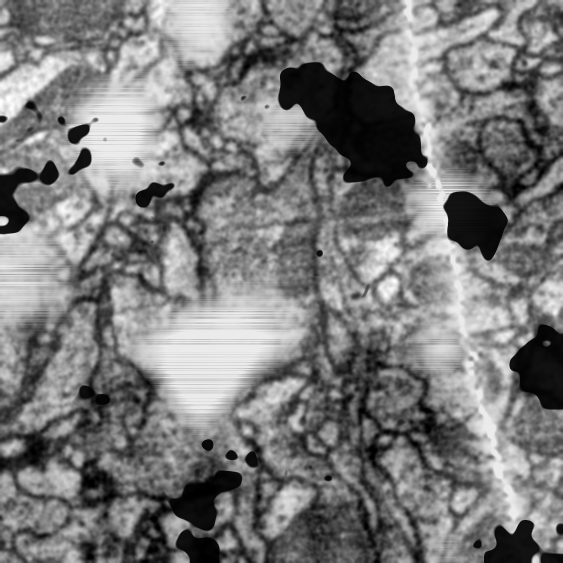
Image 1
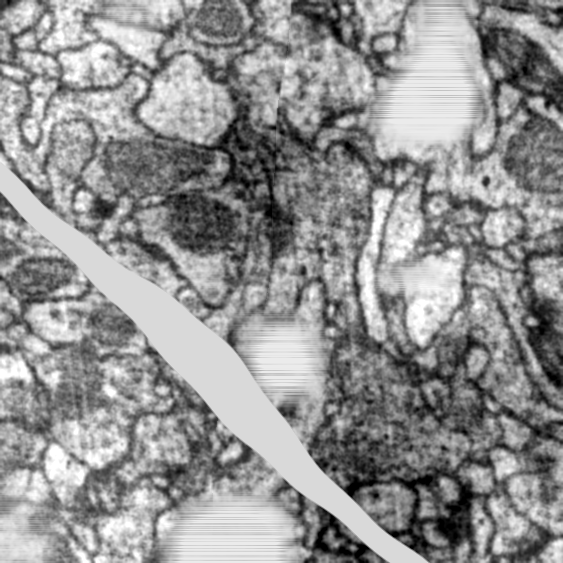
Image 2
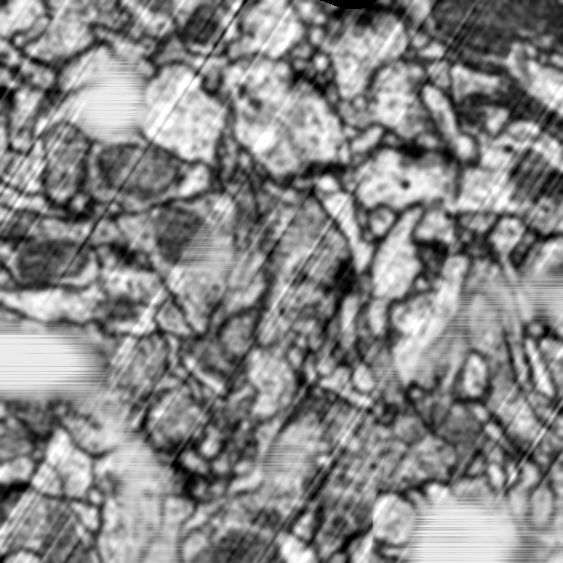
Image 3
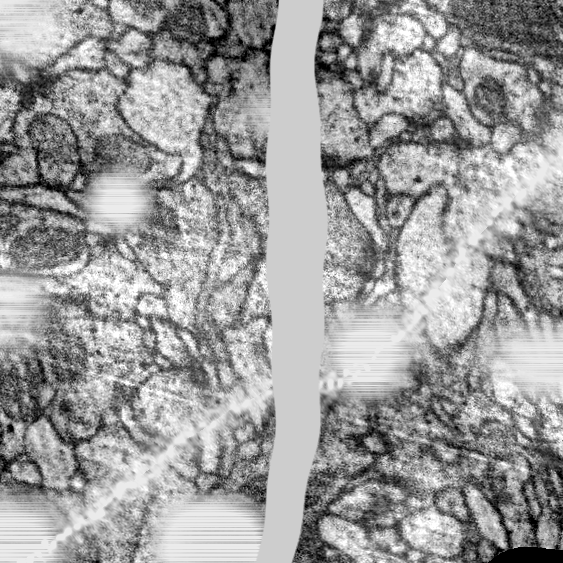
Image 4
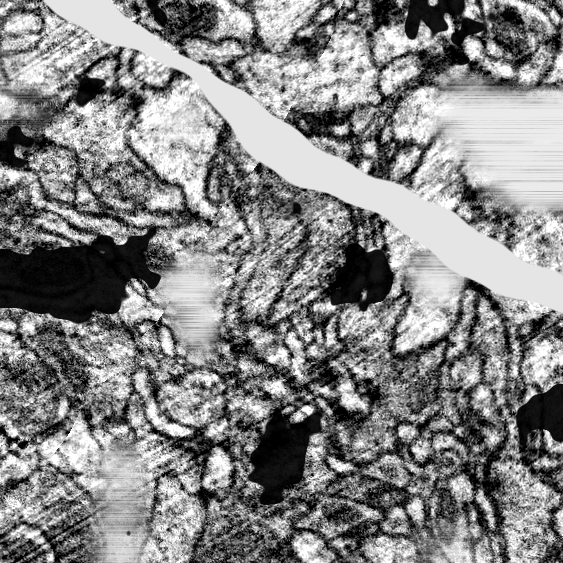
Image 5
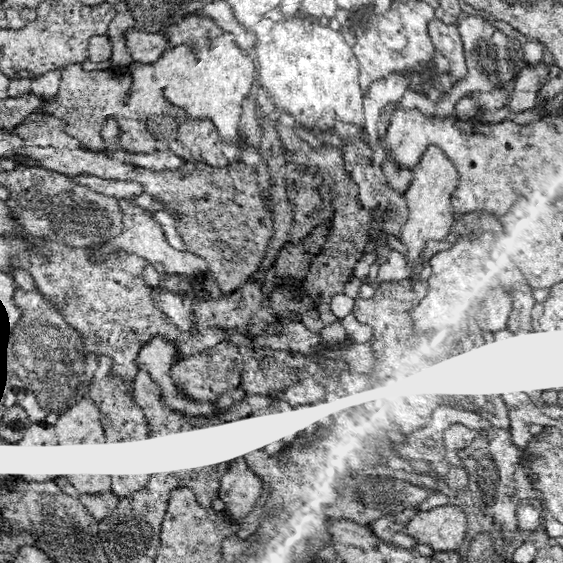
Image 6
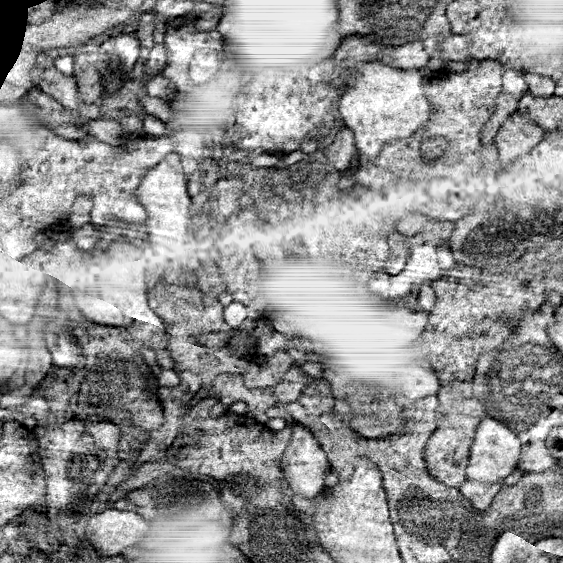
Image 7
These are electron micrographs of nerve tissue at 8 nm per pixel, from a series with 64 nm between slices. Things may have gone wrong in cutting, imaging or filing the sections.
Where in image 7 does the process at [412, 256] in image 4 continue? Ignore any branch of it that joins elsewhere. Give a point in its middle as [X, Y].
[162, 191]

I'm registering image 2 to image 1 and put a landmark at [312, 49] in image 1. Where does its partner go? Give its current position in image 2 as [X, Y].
[264, 64]

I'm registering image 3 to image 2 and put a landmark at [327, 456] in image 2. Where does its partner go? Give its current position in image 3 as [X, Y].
[313, 504]

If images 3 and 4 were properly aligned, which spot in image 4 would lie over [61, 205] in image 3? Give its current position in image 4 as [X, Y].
[49, 195]

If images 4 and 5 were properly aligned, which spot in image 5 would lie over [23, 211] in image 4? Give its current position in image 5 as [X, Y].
[20, 233]

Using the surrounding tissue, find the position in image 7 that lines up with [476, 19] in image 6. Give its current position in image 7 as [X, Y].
[121, 38]

